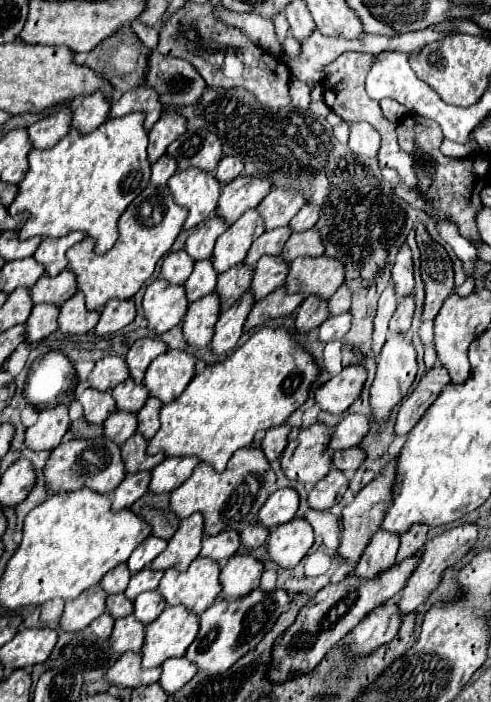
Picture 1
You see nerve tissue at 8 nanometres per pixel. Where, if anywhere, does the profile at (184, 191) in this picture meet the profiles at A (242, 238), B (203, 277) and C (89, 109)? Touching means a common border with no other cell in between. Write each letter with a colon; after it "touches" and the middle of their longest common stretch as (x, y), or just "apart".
A: apart
B: apart
C: apart

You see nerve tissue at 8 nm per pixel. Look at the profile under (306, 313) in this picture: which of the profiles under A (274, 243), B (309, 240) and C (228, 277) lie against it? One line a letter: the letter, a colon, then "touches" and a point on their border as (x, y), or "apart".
A: apart
B: apart
C: apart

